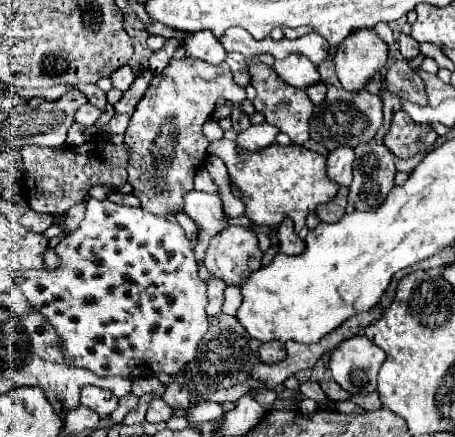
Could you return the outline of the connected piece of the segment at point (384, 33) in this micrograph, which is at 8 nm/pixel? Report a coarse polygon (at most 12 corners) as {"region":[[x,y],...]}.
{"region":[[378,23],[372,30],[388,45],[395,42],[387,23]]}

